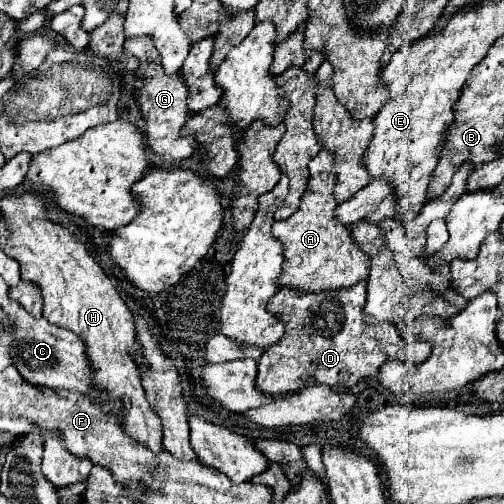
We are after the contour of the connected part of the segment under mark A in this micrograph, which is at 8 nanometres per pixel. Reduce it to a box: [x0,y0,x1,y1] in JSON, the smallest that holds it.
[272,154,368,294]

